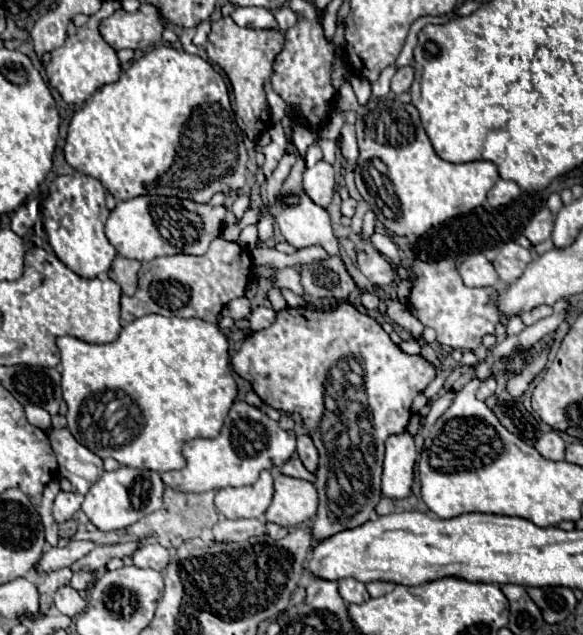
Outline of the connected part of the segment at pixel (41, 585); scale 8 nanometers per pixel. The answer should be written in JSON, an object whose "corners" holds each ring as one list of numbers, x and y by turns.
{"corners":[[65,567,65,569,59,569,59,571,49,573,45,579,39,579,37,589,41,593,41,615,47,615,51,611,51,607,53,607,53,603,51,603,53,593,61,585,67,585,71,581,71,575,73,575,73,571,69,567]]}

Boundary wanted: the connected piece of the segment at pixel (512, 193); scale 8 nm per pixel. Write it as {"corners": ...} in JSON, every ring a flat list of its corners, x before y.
{"corners":[[499,179,493,185,493,189,487,193,487,203,489,203,489,207,501,207,501,205,507,205,509,201,517,199,519,195,521,195,521,189,517,183]]}

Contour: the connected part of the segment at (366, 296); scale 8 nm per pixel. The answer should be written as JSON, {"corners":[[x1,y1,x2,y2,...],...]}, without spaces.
{"corners":[[365,291,365,293,361,295,361,303,363,303,363,307,365,307,367,311,377,311,379,305,381,305,381,299,379,299,373,291]]}

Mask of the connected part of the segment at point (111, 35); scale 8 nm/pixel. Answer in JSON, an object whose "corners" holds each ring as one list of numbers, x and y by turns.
{"corners":[[141,3,135,13,123,9,115,11,111,17,103,19,99,25,101,37,115,49,133,49,145,51,163,41,163,15,151,3]]}

